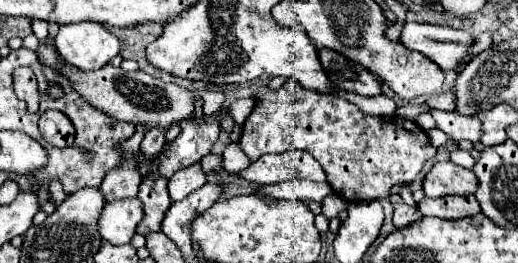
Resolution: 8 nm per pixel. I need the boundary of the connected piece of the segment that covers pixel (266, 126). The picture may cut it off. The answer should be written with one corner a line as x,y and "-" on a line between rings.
288,80
278,90
262,86
254,94
254,102
254,110
246,118
238,142
250,162
264,154
294,148
306,150
324,168
332,190
346,202
388,198
392,186
412,182
424,162
436,154
436,148
416,122
398,116
368,116
352,102
306,90
296,80

